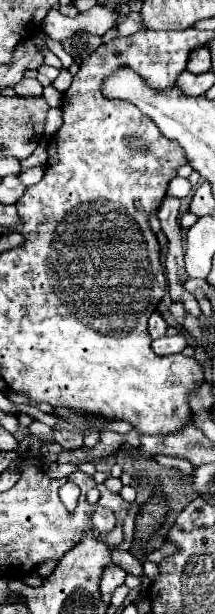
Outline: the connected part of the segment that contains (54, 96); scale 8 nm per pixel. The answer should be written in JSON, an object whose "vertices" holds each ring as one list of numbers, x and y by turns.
{"vertices":[[49,85,43,89,42,96,51,108,55,108,61,105,63,93,60,93,52,85]]}

